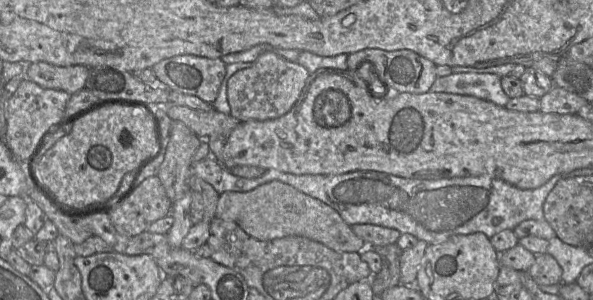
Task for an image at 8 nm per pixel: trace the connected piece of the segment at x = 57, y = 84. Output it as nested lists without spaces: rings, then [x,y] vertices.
[[[46,62],[30,63],[26,78],[46,89],[57,89],[72,95],[85,88],[89,67],[55,66]]]

